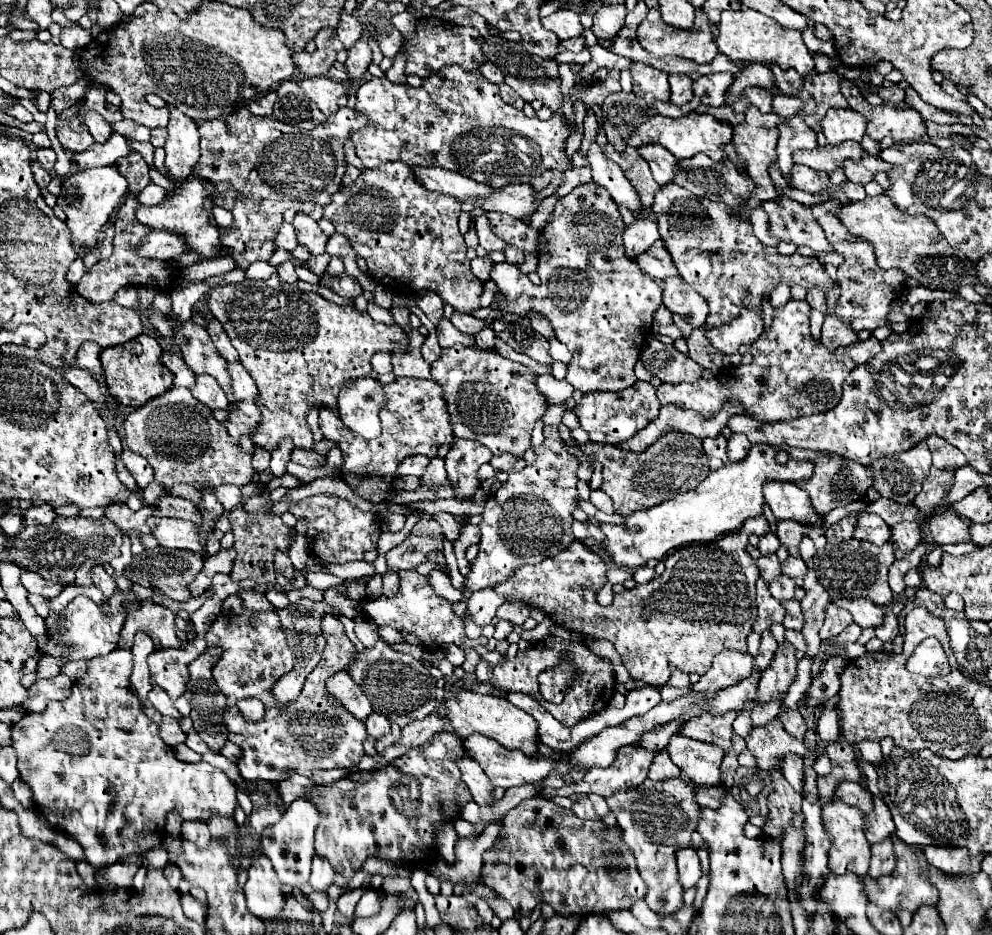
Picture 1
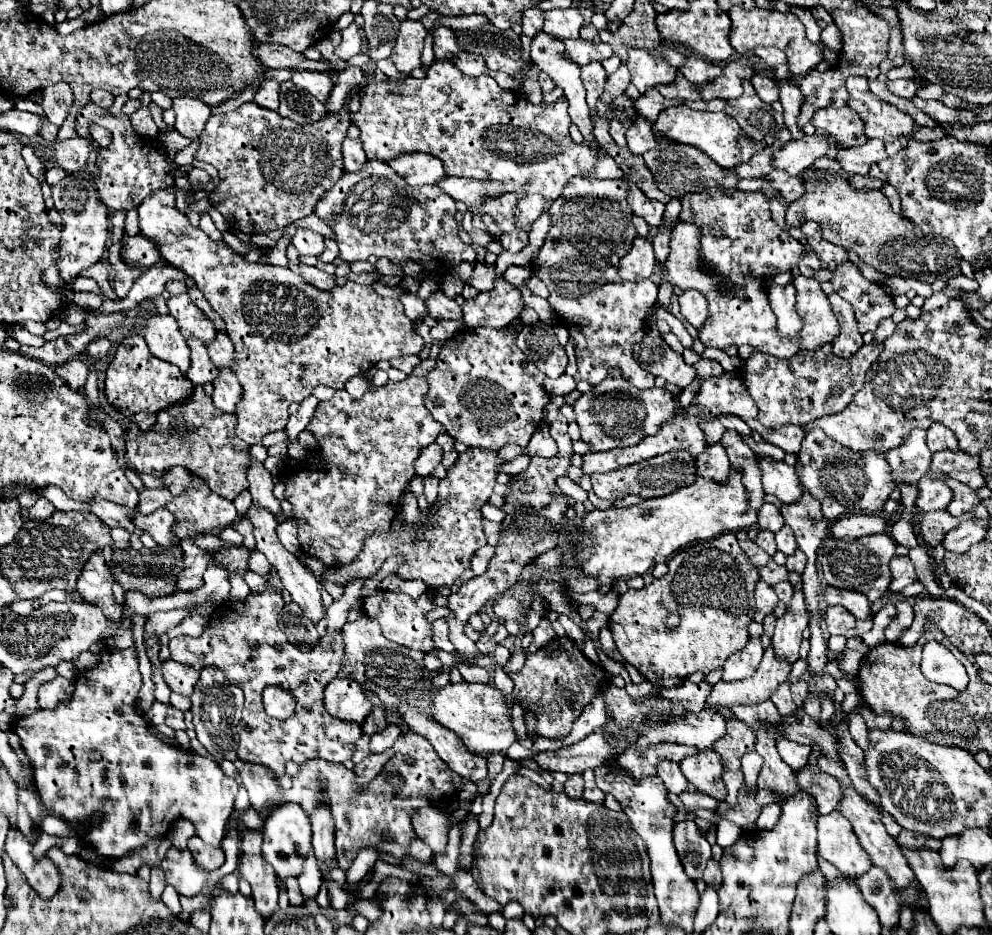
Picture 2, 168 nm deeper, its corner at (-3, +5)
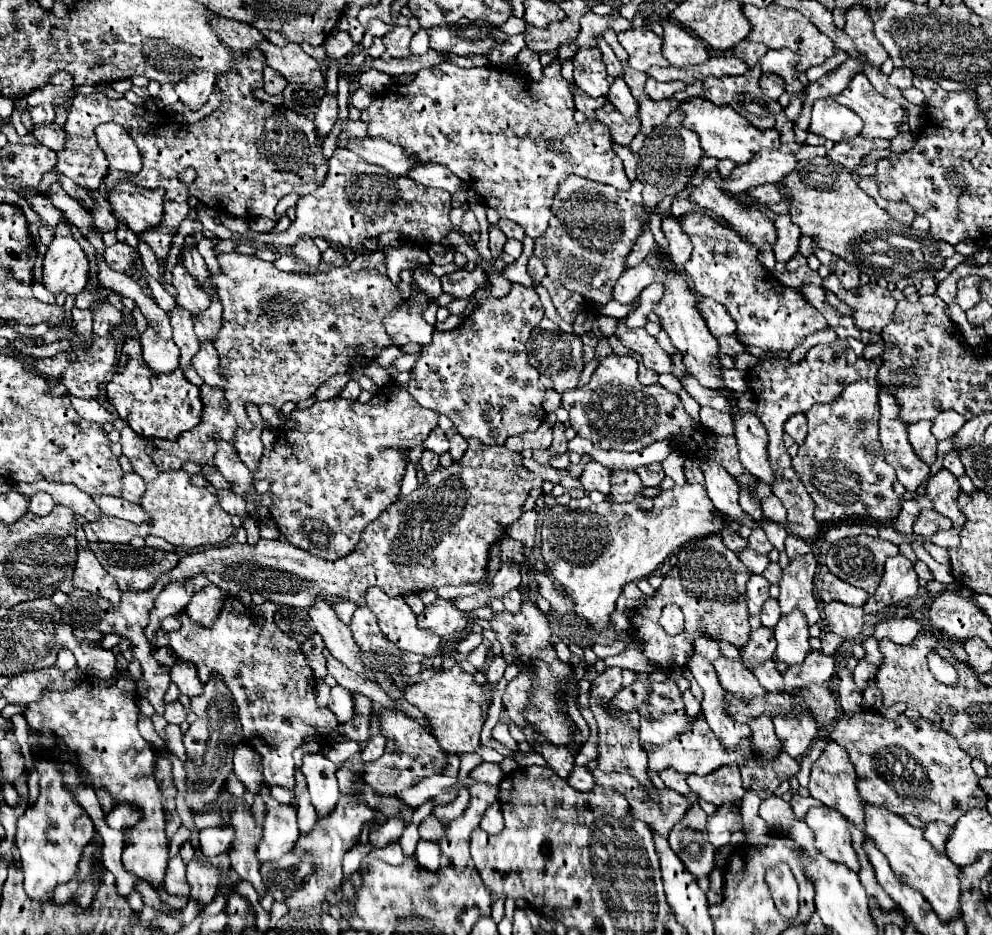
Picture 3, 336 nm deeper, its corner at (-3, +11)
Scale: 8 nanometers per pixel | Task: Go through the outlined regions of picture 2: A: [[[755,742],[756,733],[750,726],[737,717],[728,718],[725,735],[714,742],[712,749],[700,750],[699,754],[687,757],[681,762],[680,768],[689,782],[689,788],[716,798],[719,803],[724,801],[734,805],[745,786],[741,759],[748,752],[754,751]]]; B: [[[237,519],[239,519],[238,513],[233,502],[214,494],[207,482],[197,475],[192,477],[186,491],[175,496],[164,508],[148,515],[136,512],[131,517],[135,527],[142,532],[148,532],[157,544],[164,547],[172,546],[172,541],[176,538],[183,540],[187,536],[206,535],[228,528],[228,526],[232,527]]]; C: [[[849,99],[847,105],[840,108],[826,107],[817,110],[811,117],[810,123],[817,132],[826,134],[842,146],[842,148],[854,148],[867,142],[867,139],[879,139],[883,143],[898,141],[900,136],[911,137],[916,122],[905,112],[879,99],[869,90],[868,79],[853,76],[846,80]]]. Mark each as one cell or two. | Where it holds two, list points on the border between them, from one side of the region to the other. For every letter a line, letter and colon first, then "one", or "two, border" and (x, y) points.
A: two, border (712, 748), (720, 757), (722, 766), (721, 776), (725, 787), (724, 800)
B: two, border (164, 507), (175, 518), (172, 532), (176, 537)
C: two, border (846, 106), (850, 107), (860, 117), (863, 123), (863, 132), (867, 138)

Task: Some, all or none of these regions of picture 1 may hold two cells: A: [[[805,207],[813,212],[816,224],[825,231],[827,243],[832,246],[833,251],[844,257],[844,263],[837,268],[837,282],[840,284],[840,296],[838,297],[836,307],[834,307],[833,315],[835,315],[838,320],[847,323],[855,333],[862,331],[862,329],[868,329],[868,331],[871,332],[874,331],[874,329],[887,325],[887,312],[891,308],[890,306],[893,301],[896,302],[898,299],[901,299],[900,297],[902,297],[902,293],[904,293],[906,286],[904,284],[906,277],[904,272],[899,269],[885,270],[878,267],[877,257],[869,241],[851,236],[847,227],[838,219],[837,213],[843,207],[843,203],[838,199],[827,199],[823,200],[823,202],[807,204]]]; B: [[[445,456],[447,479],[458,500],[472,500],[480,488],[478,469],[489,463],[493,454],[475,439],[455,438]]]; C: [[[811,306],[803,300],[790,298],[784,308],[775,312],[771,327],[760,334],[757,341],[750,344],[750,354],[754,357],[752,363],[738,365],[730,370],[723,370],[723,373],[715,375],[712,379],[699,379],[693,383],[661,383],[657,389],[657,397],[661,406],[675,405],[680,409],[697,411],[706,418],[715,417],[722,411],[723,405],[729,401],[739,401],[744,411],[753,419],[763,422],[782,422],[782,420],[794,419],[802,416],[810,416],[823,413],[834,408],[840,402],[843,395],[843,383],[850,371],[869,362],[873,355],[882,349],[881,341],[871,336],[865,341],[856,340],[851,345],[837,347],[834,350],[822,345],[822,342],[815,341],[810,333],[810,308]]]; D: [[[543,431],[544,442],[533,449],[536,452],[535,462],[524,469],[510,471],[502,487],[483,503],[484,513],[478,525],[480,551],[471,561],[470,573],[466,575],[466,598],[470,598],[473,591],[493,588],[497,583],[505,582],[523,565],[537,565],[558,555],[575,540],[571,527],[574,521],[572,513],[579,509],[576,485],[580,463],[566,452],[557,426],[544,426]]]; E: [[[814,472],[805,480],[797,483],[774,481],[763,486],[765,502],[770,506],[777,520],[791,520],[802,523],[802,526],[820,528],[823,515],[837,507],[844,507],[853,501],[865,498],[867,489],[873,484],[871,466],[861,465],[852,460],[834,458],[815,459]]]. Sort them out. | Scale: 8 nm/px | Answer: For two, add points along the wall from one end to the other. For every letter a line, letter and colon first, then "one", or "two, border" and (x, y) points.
A: one
B: one
C: one
D: one
E: two, border (797, 483), (809, 496), (810, 503), (821, 516)

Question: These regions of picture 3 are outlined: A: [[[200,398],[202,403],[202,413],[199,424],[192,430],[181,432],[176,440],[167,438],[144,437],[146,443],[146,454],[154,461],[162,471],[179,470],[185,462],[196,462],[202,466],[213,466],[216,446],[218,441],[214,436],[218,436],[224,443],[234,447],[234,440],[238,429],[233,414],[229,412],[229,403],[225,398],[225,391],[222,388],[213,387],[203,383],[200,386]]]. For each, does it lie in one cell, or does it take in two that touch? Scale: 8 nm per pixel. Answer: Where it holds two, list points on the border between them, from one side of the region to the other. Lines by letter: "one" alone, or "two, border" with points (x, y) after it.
A: one

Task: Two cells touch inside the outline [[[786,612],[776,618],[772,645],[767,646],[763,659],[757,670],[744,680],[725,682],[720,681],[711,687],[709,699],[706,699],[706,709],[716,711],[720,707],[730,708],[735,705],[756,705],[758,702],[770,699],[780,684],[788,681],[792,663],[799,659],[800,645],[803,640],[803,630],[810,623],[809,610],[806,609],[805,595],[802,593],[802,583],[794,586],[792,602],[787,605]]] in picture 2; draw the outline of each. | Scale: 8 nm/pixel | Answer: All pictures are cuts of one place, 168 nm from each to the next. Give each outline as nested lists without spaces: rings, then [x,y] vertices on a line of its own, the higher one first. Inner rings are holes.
[[[802,583],[794,586],[792,602],[787,605],[786,610],[783,616],[776,618],[772,645],[779,660],[792,664],[800,657],[799,647],[803,640],[803,630],[807,629],[810,623]]]
[[[769,645],[751,677],[734,682],[720,681],[711,687],[706,709],[716,711],[720,707],[732,709],[735,705],[764,702],[772,697],[780,684],[788,681],[791,670],[790,662],[779,660],[774,646]]]

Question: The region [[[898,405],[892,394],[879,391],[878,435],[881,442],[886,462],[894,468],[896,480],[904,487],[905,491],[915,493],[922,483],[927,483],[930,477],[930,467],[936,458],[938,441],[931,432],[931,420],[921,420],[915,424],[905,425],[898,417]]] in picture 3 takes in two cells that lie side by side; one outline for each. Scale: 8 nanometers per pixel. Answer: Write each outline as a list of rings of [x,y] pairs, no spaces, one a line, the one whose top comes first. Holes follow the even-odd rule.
[[[879,391],[878,435],[881,442],[886,462],[894,468],[896,480],[904,487],[905,491],[915,493],[922,483],[927,483],[930,477],[930,467],[919,459],[909,443],[907,425],[898,417],[898,405],[892,394]]]
[[[921,420],[907,425],[909,443],[915,454],[925,464],[931,466],[935,462],[938,441],[931,432],[931,420]]]

